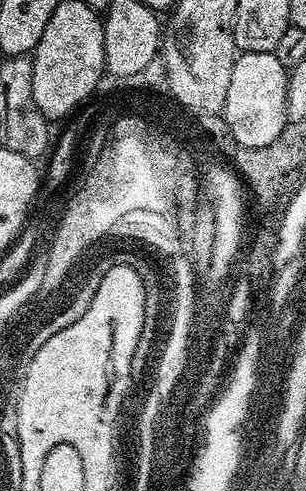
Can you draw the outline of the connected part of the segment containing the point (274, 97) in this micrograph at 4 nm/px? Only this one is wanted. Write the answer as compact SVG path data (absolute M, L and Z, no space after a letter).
M242 52L236 58L233 65L233 78L229 80L229 93L225 97L225 105L221 112L222 118L227 118L227 127L231 135L236 139L239 147L259 147L259 133L251 137L251 131L259 131L259 125L263 125L263 113L265 109L277 109L281 99L287 99L288 68L277 61L274 53Z

